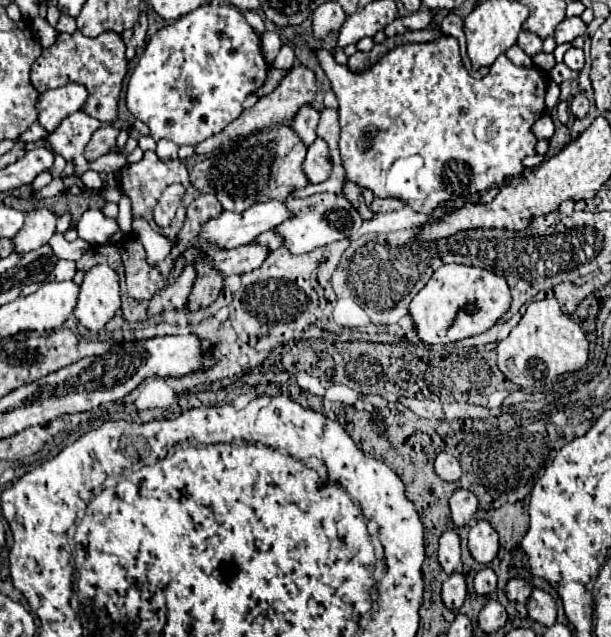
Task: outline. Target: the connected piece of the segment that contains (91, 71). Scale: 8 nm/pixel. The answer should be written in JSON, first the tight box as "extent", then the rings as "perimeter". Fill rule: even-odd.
{"extent":[30,30,128,122],"perimeter":[[[80,30],[74,34],[58,34],[56,42],[46,48],[40,58],[32,64],[30,78],[32,86],[44,94],[46,90],[64,86],[68,82],[78,82],[88,90],[86,110],[100,122],[114,122],[118,116],[118,98],[122,90],[122,80],[128,72],[128,60],[124,56],[126,44],[120,34],[104,32],[98,38],[86,38]]]}

